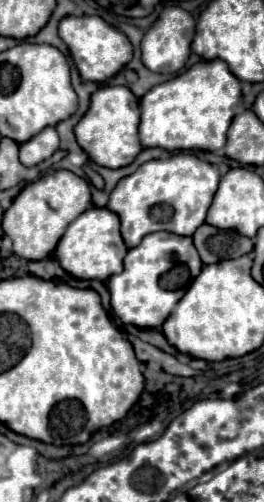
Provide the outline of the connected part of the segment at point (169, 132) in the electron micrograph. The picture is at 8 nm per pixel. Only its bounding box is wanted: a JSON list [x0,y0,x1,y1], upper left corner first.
[140,59,240,151]

